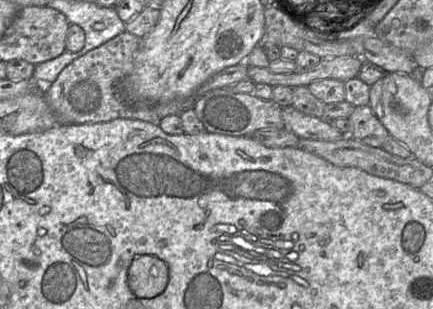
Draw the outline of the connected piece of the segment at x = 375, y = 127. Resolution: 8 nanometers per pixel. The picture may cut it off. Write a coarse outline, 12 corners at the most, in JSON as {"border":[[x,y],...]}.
{"border":[[369,105],[354,107],[351,137],[381,148],[389,136]]}

